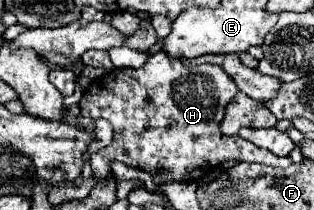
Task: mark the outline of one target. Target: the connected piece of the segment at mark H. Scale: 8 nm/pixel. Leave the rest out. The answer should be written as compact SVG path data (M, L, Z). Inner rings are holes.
M165 52L151 54L143 68L117 68L97 80L85 90L79 106L81 116L87 118L105 118L113 124L115 136L109 146L109 162L117 160L127 166L145 170L149 174L163 172L167 182L197 182L207 174L207 168L219 166L227 160L235 162L259 162L265 166L287 168L293 162L289 158L279 158L265 148L257 148L251 142L243 140L241 136L225 136L221 132L221 120L225 118L225 108L237 94L237 84L221 66L213 64L199 64L199 66L185 66L179 58L167 56Z

